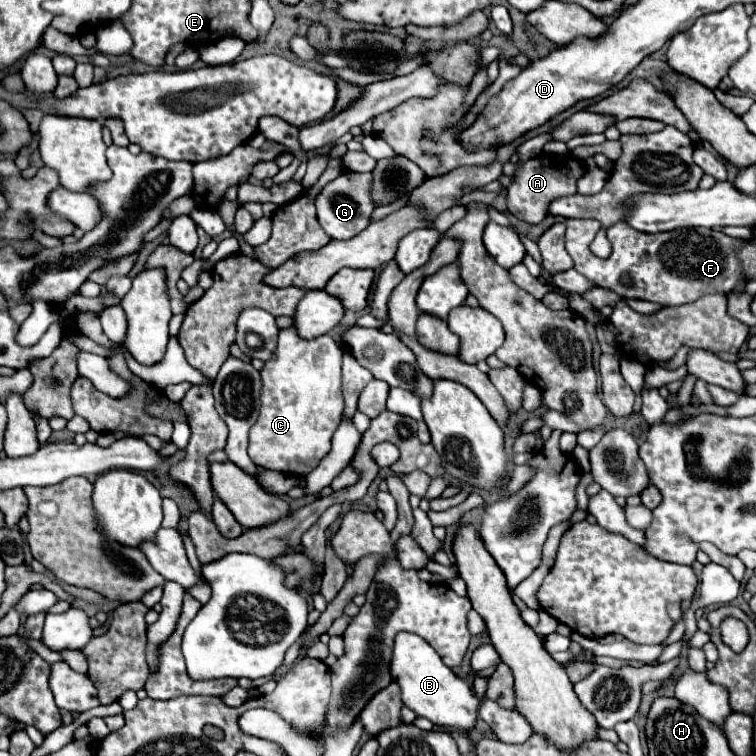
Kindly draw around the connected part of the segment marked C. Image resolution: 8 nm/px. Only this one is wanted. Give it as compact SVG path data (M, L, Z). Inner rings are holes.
M294 326L280 330L278 358L262 368L259 416L250 432L248 454L256 466L282 474L306 476L330 452L332 434L342 420L340 390L342 348L328 336L302 340Z

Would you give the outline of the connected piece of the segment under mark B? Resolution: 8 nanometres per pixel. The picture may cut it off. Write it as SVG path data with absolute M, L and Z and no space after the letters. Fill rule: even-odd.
M402 632L396 636L394 656L390 664L390 672L394 682L402 688L402 700L408 708L412 708L418 716L428 718L436 726L444 728L458 728L458 730L472 730L476 726L480 698L474 696L472 688L466 680L458 678L436 654L436 650L420 640L416 634Z

